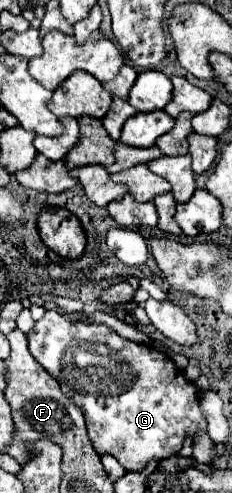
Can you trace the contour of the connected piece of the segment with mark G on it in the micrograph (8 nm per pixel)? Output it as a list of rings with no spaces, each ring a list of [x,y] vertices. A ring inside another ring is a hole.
[[[46,311],[28,333],[28,347],[84,411],[96,453],[116,457],[126,471],[142,471],[152,459],[178,453],[186,437],[196,443],[196,433],[208,427],[200,409],[200,391],[184,371],[166,353],[122,339],[106,325],[70,323],[60,313]]]

